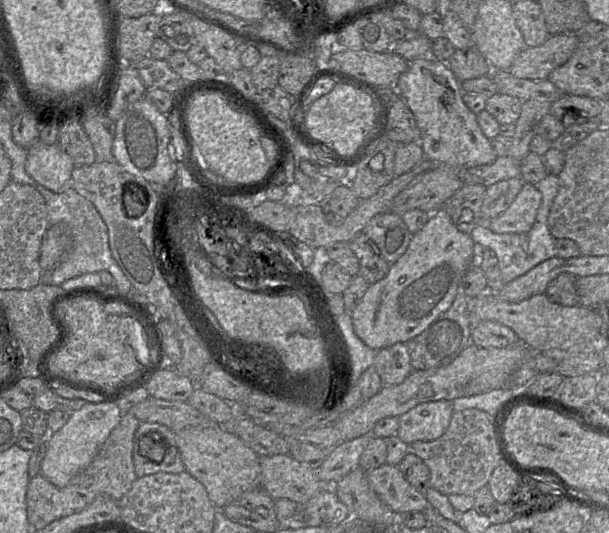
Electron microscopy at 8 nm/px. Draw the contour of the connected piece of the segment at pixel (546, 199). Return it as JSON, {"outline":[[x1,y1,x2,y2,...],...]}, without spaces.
{"outline":[[548,174,534,186,541,192,542,201,530,231,522,234,497,234,492,232,486,223,483,223,474,228,469,234,478,248,487,248,496,254,504,284,526,274,539,263,556,256,555,238,548,228,548,216,559,190,559,178,557,175]]}

